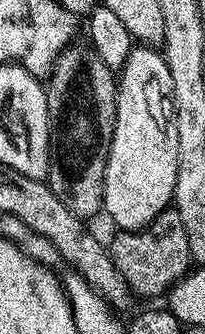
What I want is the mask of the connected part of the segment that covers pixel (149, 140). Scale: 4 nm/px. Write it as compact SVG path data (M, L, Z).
M138 44L116 78L116 124L106 157L102 204L118 230L142 230L174 201L178 175L178 133L172 72L153 45Z

